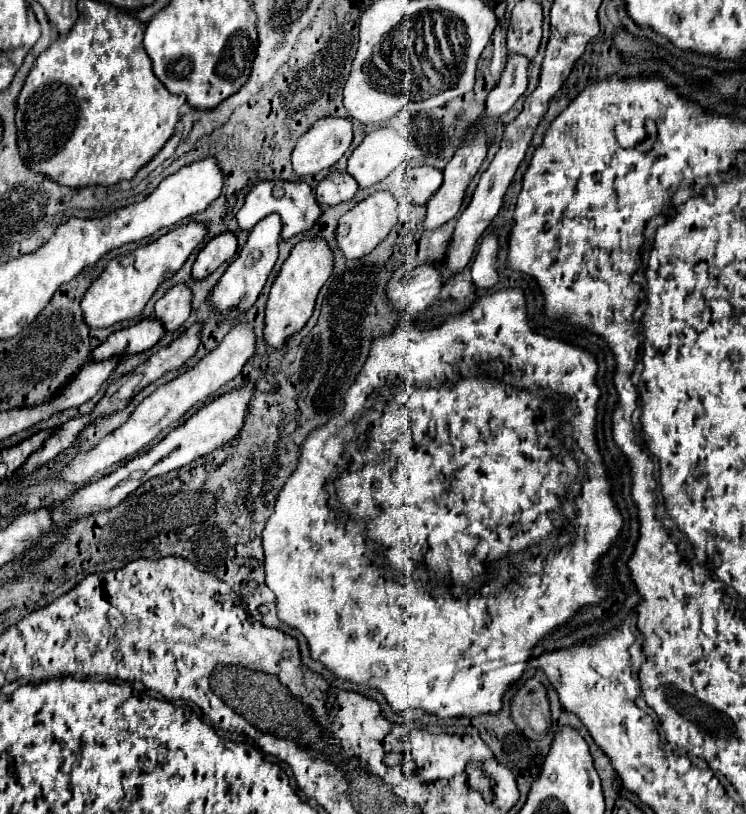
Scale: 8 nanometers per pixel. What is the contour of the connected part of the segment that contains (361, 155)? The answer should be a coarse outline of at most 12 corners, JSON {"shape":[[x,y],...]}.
{"shape":[[384,126],[348,158],[360,188],[374,186],[408,156],[404,136]]}

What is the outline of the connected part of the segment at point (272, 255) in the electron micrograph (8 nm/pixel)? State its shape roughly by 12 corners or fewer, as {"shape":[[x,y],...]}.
{"shape":[[268,214],[228,266],[210,306],[250,310],[276,264],[282,220]]}

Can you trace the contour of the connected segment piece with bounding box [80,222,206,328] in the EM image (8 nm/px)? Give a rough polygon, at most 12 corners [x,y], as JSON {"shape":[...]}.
{"shape":[[188,222],[112,258],[80,308],[90,328],[140,316],[204,240]]}

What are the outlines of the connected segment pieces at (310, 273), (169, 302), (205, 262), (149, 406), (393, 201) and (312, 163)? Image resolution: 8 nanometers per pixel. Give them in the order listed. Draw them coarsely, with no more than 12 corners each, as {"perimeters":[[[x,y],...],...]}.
{"perimeters":[[[324,238],[302,240],[272,284],[264,336],[284,346],[334,268]],[[172,286],[156,302],[154,312],[178,330],[192,312],[192,290]],[[220,232],[196,256],[192,276],[234,258],[236,236]],[[238,322],[194,368],[58,472],[72,484],[134,456],[242,372],[254,326]],[[374,192],[346,212],[338,248],[360,258],[398,220],[398,198]],[[316,120],[292,152],[298,178],[330,168],[352,142],[352,122]]]}

